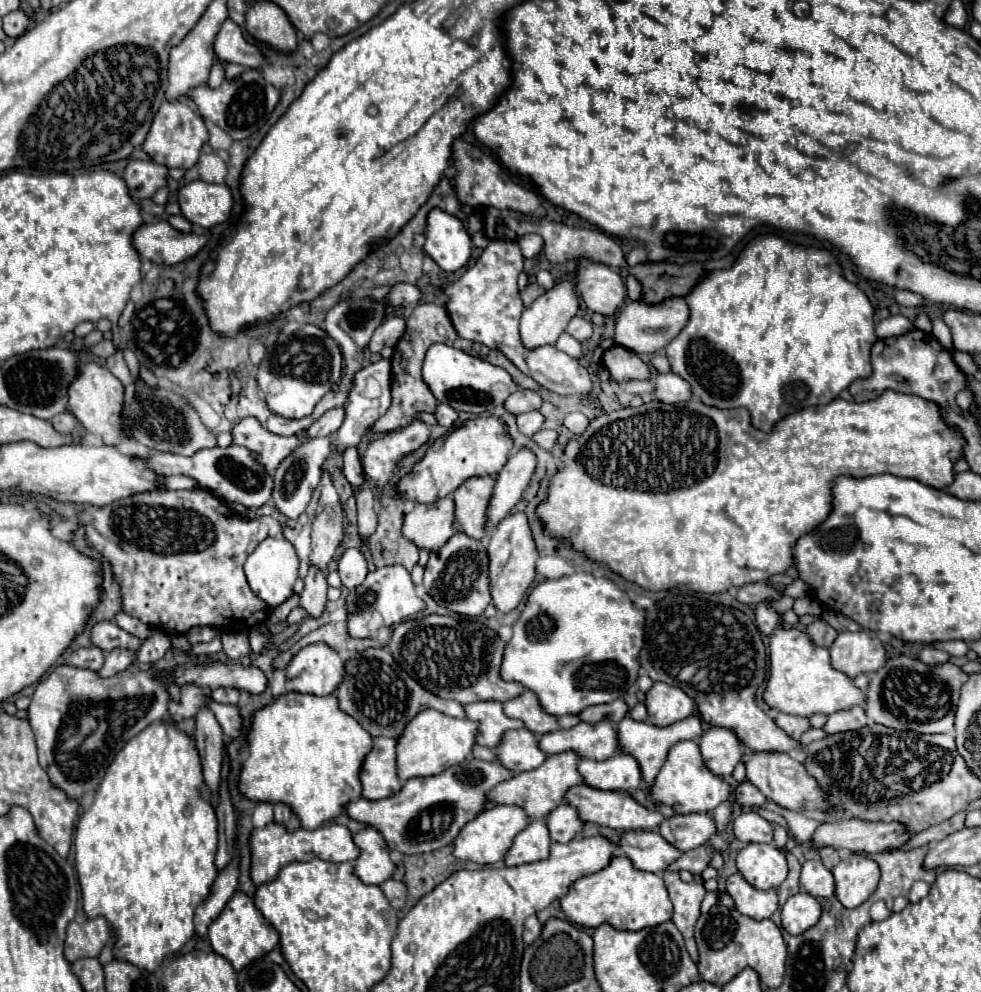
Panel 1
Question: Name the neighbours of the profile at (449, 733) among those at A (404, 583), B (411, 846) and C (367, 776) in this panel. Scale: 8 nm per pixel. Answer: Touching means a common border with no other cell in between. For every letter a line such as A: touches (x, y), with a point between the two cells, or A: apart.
A: apart
B: touches (439, 773)
C: touches (396, 762)

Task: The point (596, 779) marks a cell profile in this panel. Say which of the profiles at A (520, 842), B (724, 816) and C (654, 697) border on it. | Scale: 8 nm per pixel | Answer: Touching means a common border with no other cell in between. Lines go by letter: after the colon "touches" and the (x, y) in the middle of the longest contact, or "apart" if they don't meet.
A: apart
B: apart
C: apart

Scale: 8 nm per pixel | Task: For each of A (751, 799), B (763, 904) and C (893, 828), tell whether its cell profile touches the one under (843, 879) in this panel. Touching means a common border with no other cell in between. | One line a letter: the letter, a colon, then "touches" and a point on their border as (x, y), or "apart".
A: apart
B: apart
C: touches (859, 852)

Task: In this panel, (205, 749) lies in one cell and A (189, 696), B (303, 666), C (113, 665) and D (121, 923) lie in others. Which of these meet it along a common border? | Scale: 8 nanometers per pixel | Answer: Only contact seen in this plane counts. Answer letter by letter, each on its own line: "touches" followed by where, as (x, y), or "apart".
A: touches (198, 711)
B: apart
C: apart
D: touches (202, 770)

